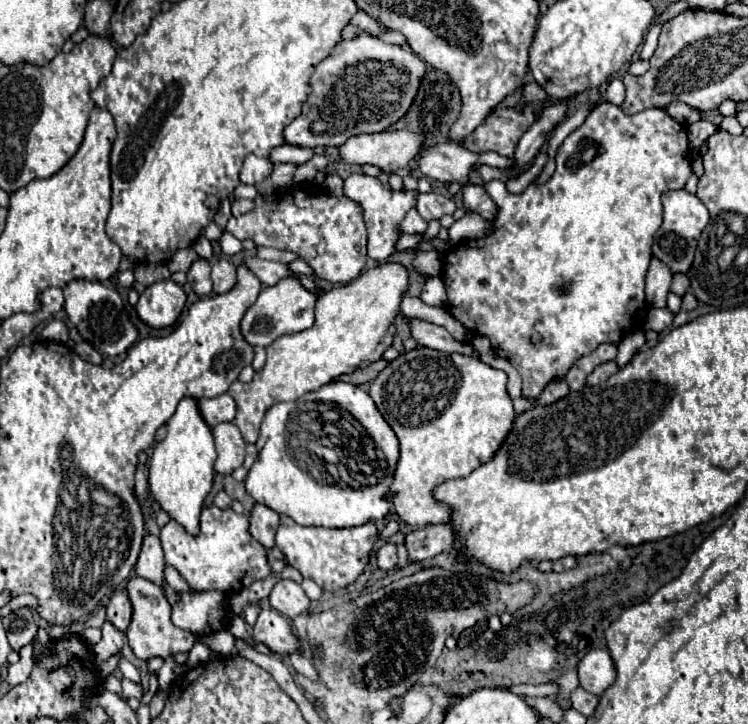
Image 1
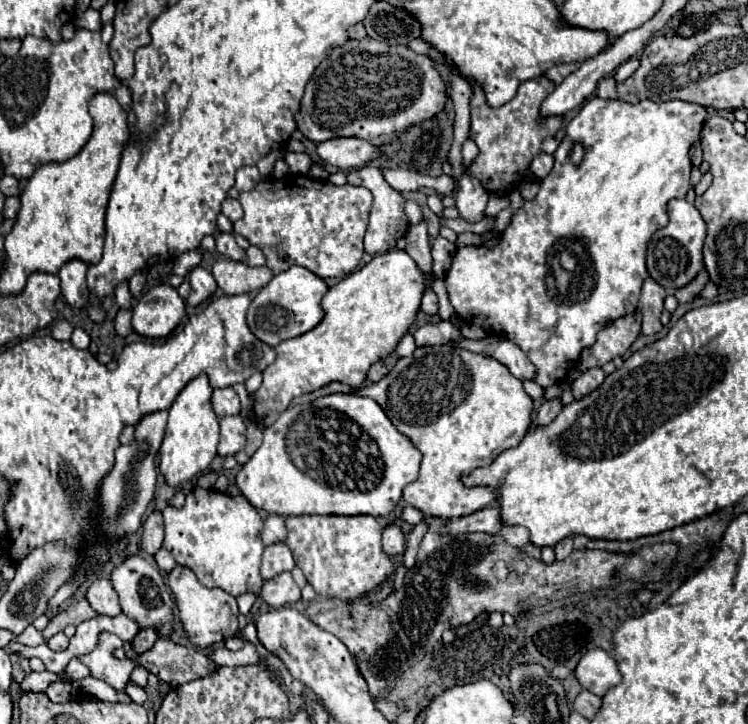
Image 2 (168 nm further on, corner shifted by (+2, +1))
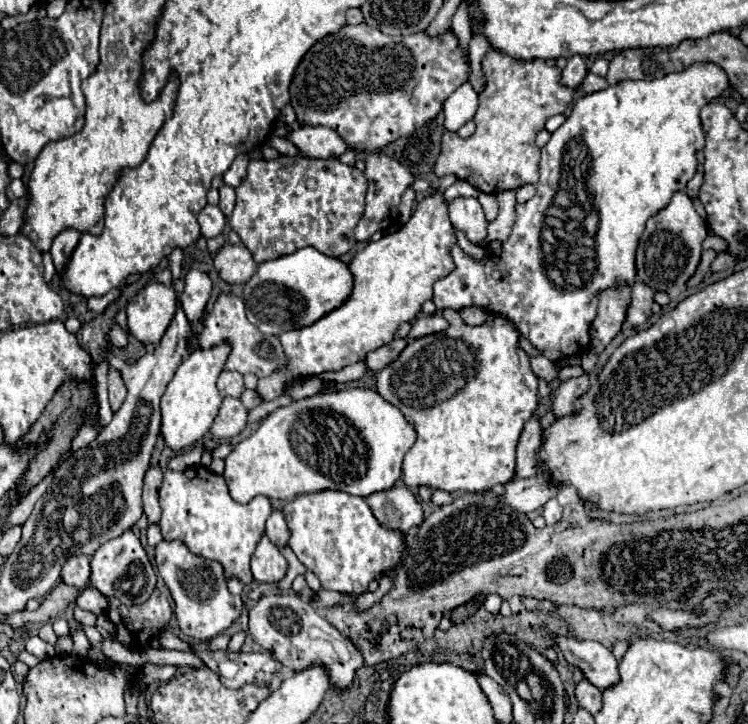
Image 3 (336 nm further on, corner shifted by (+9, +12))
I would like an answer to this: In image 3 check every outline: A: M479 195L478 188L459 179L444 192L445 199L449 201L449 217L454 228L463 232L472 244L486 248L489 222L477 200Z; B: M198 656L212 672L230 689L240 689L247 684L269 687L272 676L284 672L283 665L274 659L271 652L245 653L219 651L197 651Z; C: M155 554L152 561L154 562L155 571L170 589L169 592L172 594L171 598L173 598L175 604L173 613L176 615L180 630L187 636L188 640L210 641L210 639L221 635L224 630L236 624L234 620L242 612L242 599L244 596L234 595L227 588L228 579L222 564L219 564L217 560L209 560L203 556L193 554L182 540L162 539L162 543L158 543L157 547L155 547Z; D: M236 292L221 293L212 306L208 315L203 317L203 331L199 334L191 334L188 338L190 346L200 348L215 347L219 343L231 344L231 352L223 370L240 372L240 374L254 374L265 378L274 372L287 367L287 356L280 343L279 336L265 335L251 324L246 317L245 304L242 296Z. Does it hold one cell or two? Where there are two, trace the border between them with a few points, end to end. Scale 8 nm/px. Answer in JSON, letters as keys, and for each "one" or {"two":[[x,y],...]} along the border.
{"A":{"two":[[477,198],[459,196],[449,201]]},"B":"one","C":"one","D":"one"}

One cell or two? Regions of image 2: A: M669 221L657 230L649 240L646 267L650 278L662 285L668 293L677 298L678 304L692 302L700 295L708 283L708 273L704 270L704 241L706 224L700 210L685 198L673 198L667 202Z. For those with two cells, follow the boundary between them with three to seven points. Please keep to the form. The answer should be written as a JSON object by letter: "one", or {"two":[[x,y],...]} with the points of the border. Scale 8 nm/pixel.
{"A":{"two":[[703,270],[690,281],[671,292]]}}

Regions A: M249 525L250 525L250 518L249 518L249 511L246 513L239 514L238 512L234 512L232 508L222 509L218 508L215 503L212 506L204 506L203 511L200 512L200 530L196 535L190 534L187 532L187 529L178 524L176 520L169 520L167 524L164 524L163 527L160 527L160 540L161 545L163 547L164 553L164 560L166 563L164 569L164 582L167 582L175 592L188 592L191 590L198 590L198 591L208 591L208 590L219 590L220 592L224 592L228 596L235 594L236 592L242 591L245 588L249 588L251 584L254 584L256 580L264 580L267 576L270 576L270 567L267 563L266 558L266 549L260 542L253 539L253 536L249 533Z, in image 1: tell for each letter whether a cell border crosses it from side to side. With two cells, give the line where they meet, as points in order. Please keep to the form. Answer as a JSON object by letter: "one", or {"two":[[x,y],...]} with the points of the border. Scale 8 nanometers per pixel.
{"A":{"two":[[166,565],[172,565],[190,588]]}}

